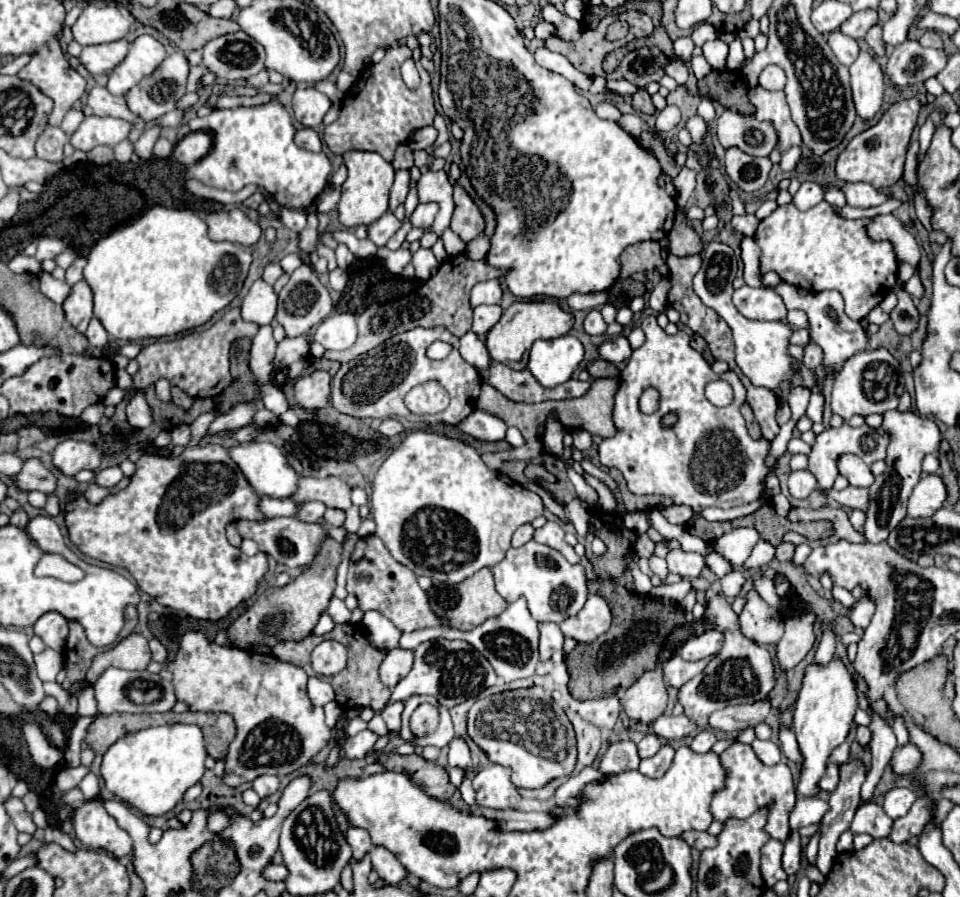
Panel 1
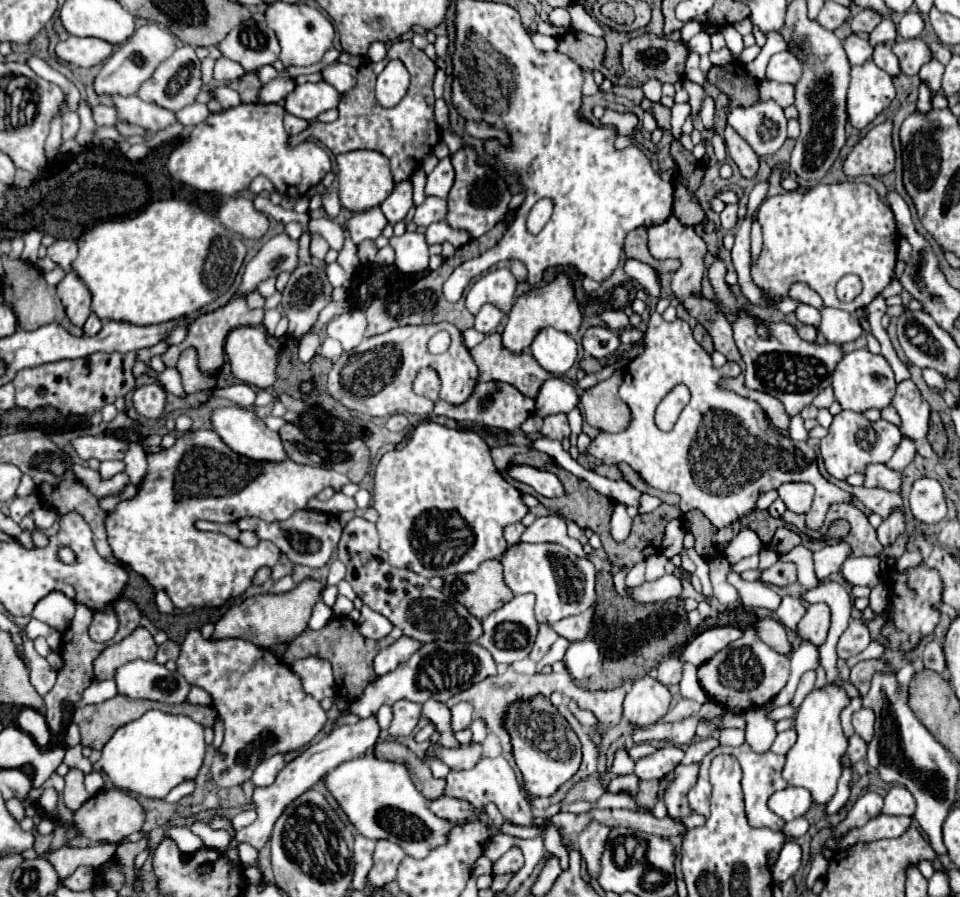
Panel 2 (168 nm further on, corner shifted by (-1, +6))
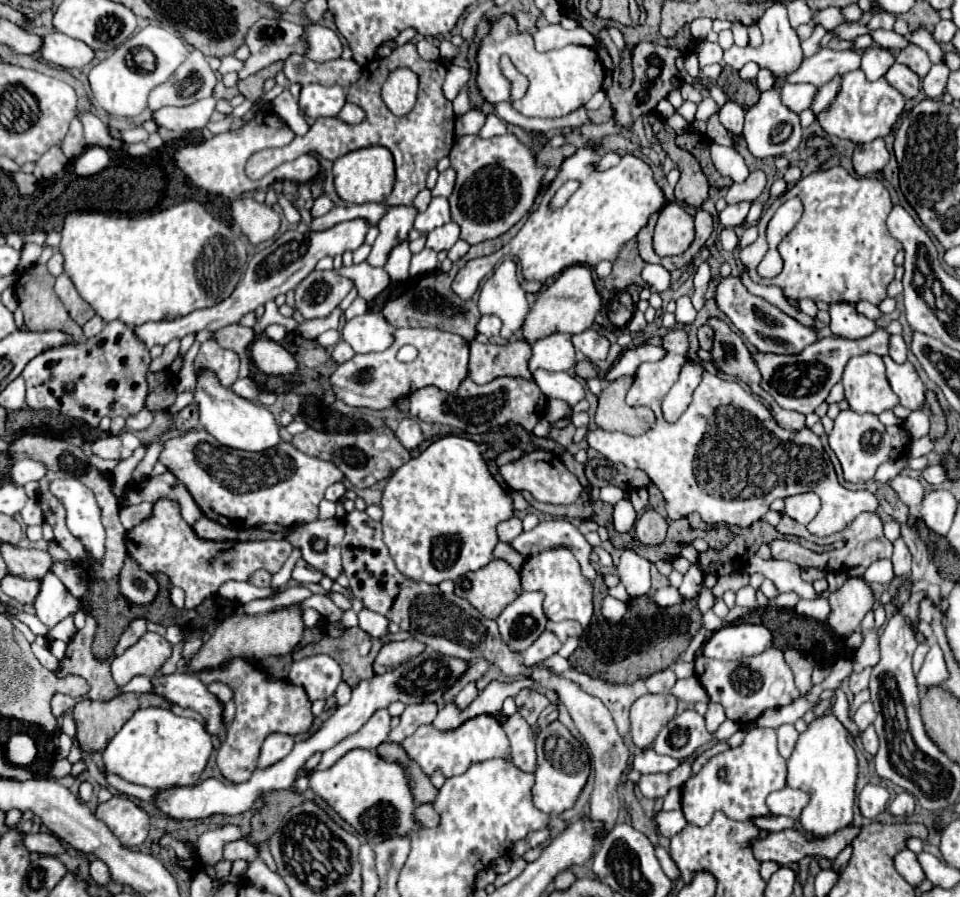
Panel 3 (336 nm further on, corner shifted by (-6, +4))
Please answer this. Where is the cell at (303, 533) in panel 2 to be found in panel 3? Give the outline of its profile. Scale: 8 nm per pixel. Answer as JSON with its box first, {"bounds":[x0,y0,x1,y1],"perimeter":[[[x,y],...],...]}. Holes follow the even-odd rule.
{"bounds":[259,519,345,579],"perimeter":[[[315,519],[297,527],[259,525],[259,529],[285,533],[285,539],[301,551],[303,561],[323,575],[335,579],[341,573],[341,539],[345,535],[345,527],[339,519]]]}

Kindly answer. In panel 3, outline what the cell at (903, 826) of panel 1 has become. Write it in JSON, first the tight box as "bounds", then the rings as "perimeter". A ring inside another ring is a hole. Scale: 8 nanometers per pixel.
{"bounds":[753,825,861,865],"perimeter":[[[849,825],[849,829],[839,829],[833,833],[833,837],[807,837],[803,831],[785,829],[755,841],[753,851],[759,861],[777,861],[779,865],[789,865],[809,855],[841,853],[853,843],[853,837],[857,837],[859,831],[861,827]]]}

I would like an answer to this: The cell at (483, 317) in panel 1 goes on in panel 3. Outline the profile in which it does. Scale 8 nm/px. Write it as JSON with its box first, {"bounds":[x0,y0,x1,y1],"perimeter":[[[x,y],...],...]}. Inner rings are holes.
{"bounds":[477,315,501,339],"perimeter":[[[483,315],[479,325],[477,325],[477,331],[487,335],[489,339],[497,339],[499,337],[499,329],[501,329],[501,321],[495,315]]]}

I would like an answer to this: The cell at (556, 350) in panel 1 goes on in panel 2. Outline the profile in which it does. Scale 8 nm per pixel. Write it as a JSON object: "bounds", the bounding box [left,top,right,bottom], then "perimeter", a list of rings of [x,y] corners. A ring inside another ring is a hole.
{"bounds":[532,327,576,375],"perimeter":[[[552,327],[540,331],[532,343],[532,355],[540,367],[552,375],[564,375],[576,361],[576,341]]]}

